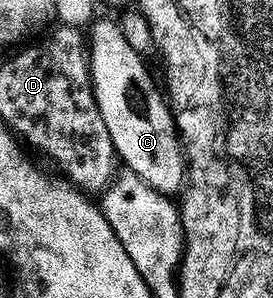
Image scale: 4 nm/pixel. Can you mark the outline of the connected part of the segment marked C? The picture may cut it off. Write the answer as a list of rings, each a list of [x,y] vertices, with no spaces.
[[[99,19],[87,31],[89,80],[93,83],[99,113],[103,113],[103,125],[107,125],[107,133],[111,133],[117,158],[159,194],[176,196],[187,178],[185,149],[177,133],[176,118],[158,80],[157,83],[153,80],[145,64],[146,56],[127,45],[120,22]]]

